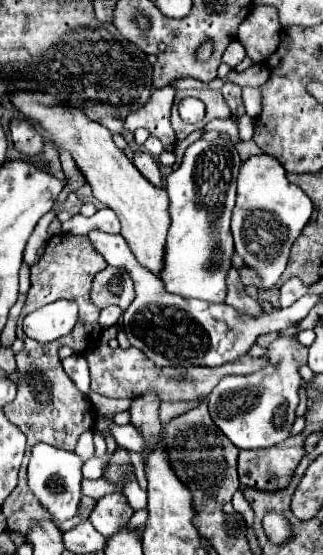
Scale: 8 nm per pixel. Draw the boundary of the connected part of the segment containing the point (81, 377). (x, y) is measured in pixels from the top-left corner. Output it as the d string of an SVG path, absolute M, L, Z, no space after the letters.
M72 355L68 359L63 359L61 363L64 371L70 375L70 379L74 381L76 387L88 397L90 392L90 374L86 359L82 355Z

